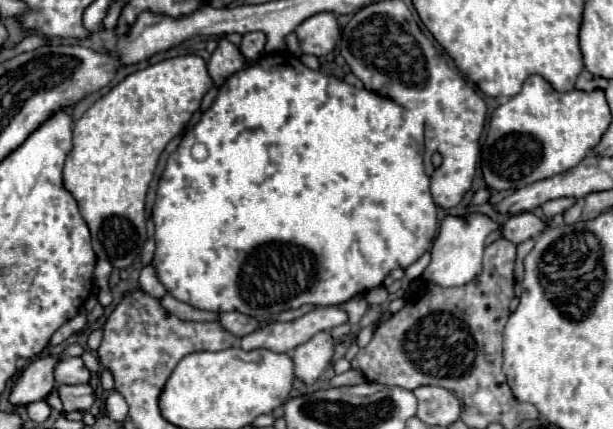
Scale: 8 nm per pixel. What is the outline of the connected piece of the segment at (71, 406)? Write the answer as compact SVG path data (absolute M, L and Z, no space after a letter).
M60 385L58 395L68 413L70 411L88 411L96 399L94 389L90 385Z

